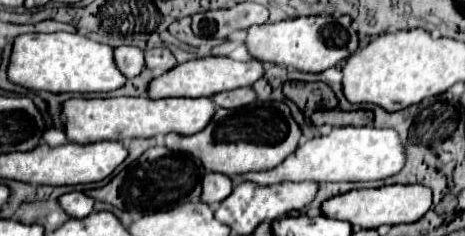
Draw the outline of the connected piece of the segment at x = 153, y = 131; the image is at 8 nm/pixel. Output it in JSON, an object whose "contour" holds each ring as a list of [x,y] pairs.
{"contour":[[[145,96],[139,98],[73,98],[63,102],[61,114],[65,120],[65,136],[75,144],[89,144],[101,140],[131,140],[131,138],[151,138],[157,134],[177,132],[177,134],[195,134],[207,120],[211,120],[215,104],[211,98],[163,98],[151,100]]]}

